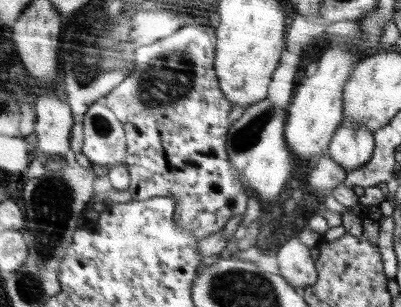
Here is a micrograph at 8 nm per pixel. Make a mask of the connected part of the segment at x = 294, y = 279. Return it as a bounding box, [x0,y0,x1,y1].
[276,238,318,290]

